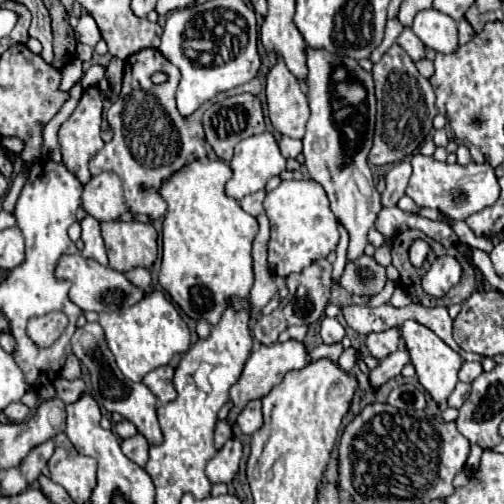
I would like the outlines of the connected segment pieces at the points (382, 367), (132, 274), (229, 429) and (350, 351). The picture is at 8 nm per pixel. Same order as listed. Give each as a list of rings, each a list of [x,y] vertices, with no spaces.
[[[403,348],[403,350],[397,350],[395,354],[389,354],[389,356],[383,358],[383,360],[379,360],[379,364],[369,372],[369,382],[371,382],[371,386],[373,386],[375,390],[381,388],[387,380],[395,378],[405,364],[409,364],[409,354],[407,354],[405,348]]]
[[[135,268],[135,270],[127,272],[127,280],[133,282],[135,286],[147,288],[151,284],[151,272],[147,268]]]
[[[219,420],[219,422],[217,422],[217,428],[215,428],[215,448],[221,450],[223,444],[225,444],[227,440],[231,440],[233,436],[235,436],[233,424],[229,424],[227,420]]]
[[[347,348],[343,354],[341,354],[341,358],[339,358],[339,368],[343,370],[343,372],[351,372],[351,368],[355,366],[355,348]]]

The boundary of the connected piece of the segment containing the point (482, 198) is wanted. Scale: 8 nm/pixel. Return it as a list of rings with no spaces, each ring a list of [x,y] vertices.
[[[415,154],[411,166],[413,174],[407,186],[407,196],[413,198],[415,204],[423,208],[437,208],[453,220],[465,220],[467,216],[495,204],[501,192],[497,176],[489,164],[471,162],[467,166],[461,166],[457,162],[447,164],[447,162],[437,162],[433,156]]]

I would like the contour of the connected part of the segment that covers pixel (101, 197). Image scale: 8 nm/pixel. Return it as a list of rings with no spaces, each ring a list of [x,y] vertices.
[[[113,172],[93,176],[83,188],[83,208],[99,222],[117,220],[125,212],[121,180]]]

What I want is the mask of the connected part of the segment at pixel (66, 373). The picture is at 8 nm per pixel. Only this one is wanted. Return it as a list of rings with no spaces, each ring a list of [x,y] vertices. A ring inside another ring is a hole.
[[[71,354],[61,370],[61,376],[67,378],[67,380],[73,380],[73,378],[79,378],[81,376],[81,366],[79,366],[79,360]]]

